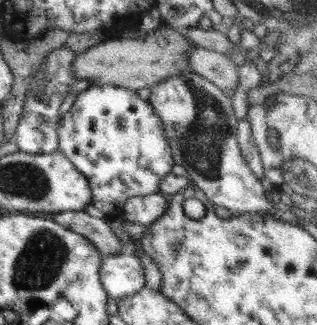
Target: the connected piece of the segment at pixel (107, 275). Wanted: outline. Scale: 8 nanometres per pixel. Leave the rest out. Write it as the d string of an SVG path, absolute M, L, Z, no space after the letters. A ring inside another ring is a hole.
M133 253L106 255L98 270L103 290L115 300L137 294L145 287L141 260Z

